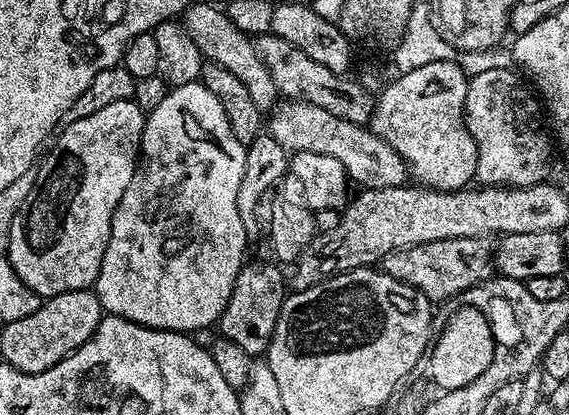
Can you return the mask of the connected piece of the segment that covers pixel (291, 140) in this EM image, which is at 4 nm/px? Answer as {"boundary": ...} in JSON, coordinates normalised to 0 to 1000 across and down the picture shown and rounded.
{"boundary":[[[506,243],[497,253],[499,260],[494,255],[469,280],[467,316],[506,366],[573,369],[573,378],[587,378],[587,388],[601,388],[613,434],[624,448],[627,441],[627,453],[633,455],[712,448],[721,422],[717,395],[677,335],[664,330],[645,304],[601,292],[601,282],[587,282],[587,272],[573,272],[573,263],[559,263],[559,253],[525,243]]]}

